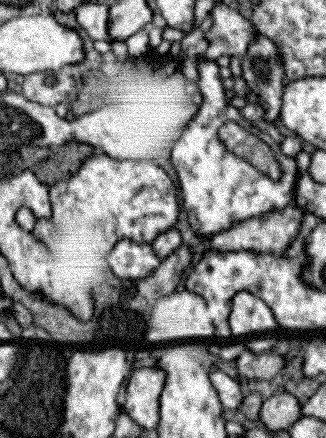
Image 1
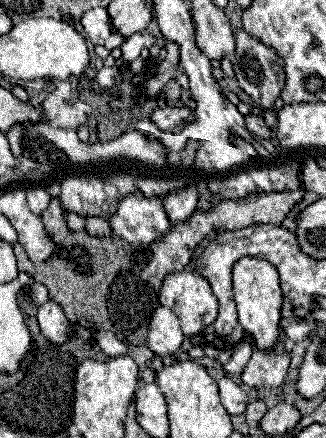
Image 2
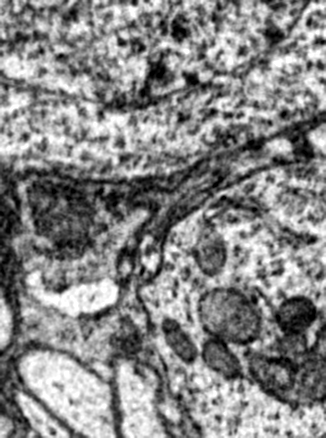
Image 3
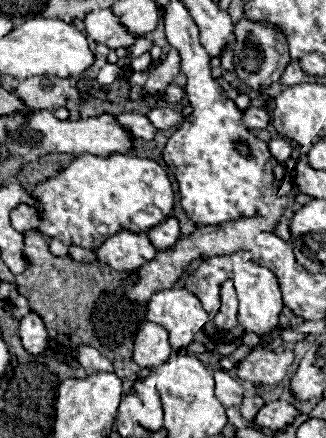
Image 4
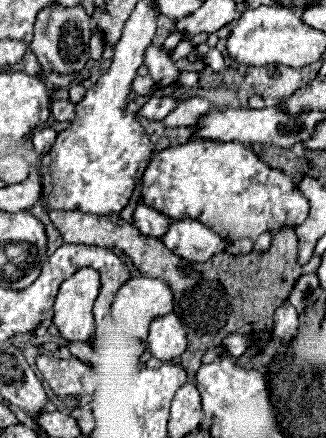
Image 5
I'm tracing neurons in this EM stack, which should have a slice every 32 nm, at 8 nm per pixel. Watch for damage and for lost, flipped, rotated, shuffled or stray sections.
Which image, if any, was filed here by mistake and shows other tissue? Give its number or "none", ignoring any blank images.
3

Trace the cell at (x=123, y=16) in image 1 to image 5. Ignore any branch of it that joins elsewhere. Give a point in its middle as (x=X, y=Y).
(x=182, y=0)

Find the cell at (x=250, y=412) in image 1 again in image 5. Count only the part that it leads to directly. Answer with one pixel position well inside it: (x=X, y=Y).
(x=83, y=418)

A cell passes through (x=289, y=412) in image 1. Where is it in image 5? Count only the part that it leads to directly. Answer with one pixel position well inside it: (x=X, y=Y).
(x=59, y=427)

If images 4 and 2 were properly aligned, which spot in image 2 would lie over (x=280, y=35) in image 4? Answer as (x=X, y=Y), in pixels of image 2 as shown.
(x=278, y=50)

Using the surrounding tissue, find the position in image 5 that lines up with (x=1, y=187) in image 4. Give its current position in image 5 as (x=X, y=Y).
(x=319, y=177)

